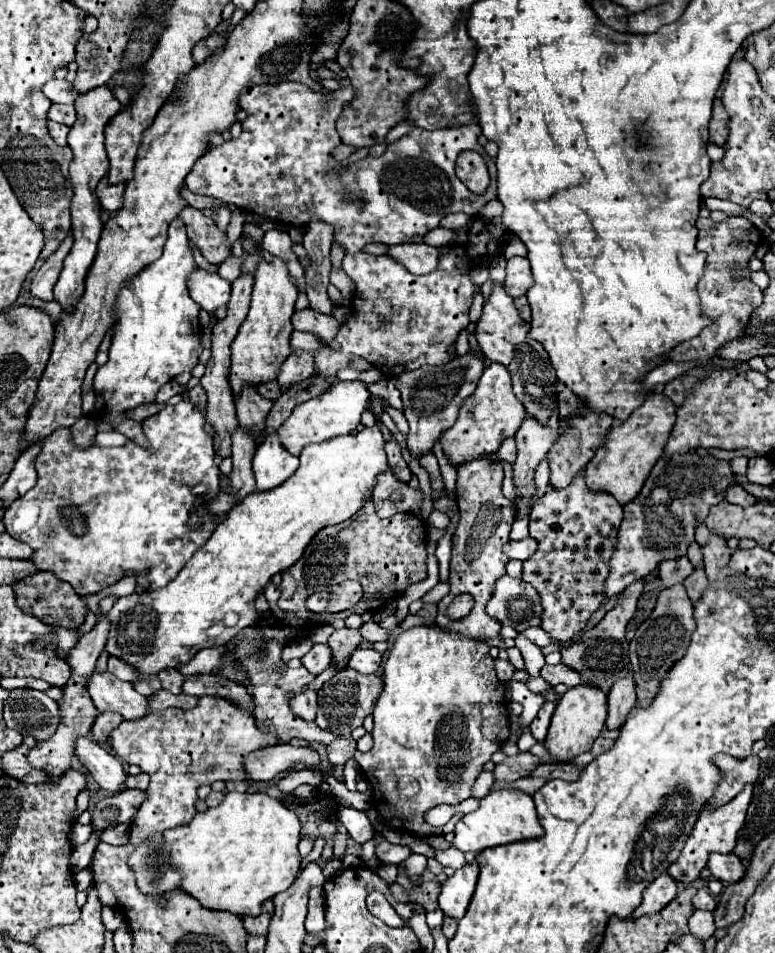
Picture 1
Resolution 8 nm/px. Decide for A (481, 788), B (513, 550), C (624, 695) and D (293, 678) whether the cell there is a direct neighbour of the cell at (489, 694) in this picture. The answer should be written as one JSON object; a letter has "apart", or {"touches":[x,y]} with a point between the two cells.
{"A":{"touches":[474,783]},"B":"apart","C":"apart","D":"apart"}

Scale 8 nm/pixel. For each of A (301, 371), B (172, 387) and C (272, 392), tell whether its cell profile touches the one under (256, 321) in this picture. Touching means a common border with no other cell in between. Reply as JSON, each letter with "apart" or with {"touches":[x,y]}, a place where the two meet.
{"A":{"touches":[281,364]},"B":"apart","C":{"touches":[265,380]}}

